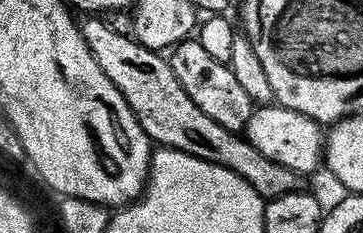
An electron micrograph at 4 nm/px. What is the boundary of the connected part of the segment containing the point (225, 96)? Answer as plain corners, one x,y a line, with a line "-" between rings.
197,40
178,43
169,51
168,61
172,72
176,72
176,80
180,80
184,92
192,96
192,104
196,104
196,108
212,116
216,124
224,124
224,128
245,131
246,122
250,119
251,112
256,109
256,102
244,92
243,85
236,80
236,76
233,75
227,63
212,60
212,56
208,56
208,52

